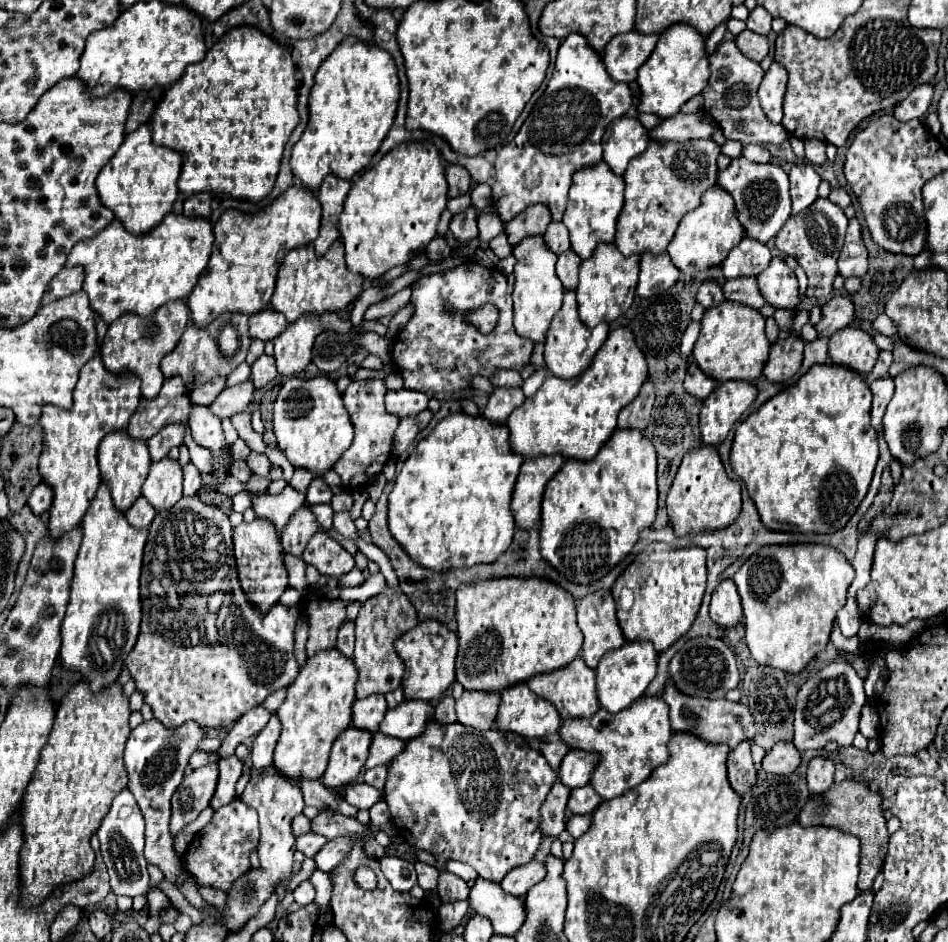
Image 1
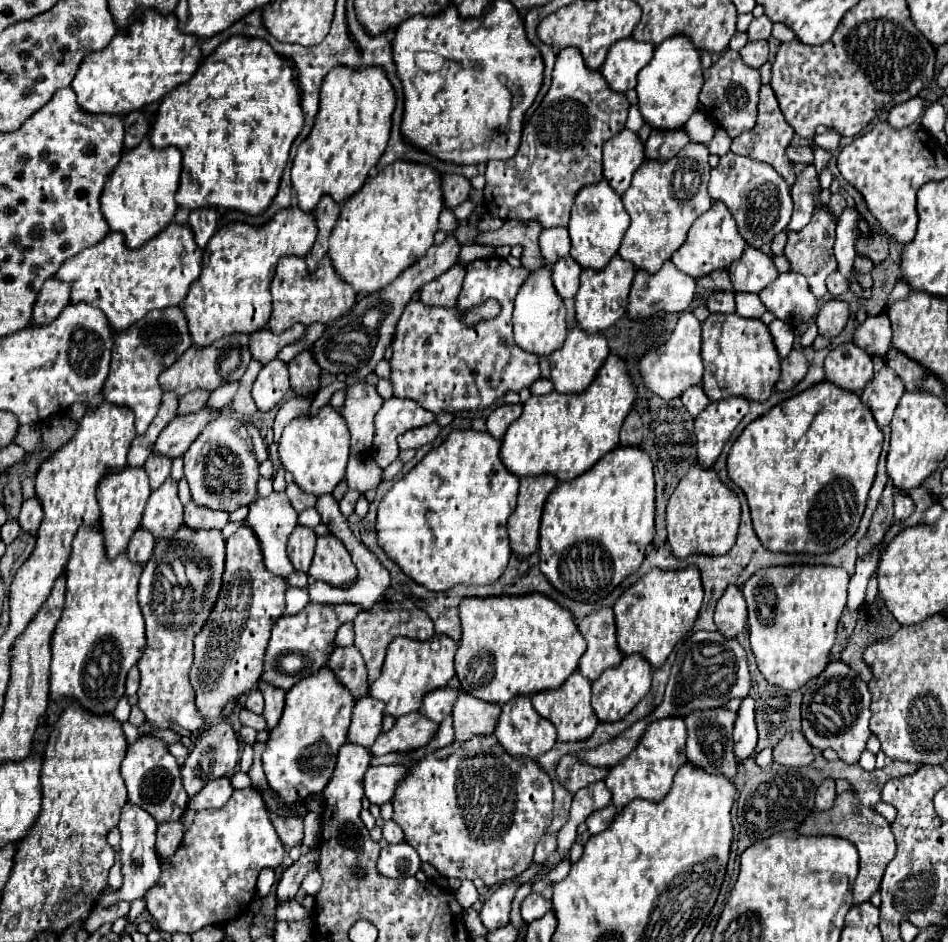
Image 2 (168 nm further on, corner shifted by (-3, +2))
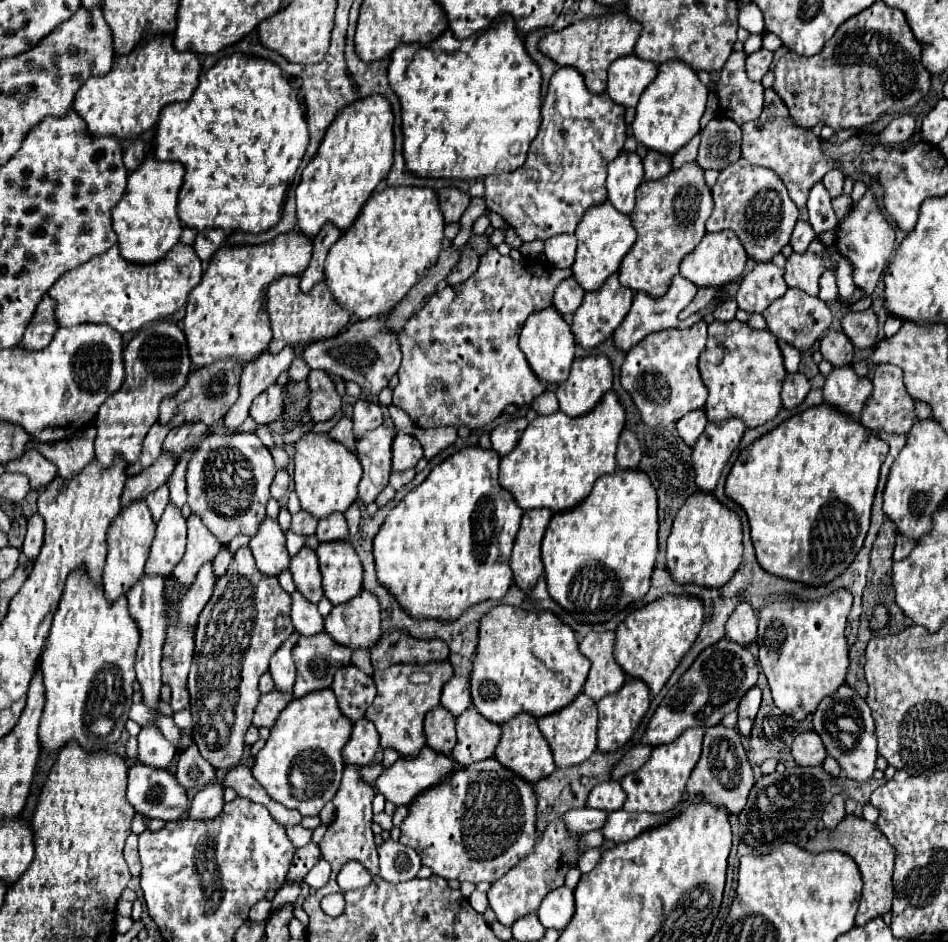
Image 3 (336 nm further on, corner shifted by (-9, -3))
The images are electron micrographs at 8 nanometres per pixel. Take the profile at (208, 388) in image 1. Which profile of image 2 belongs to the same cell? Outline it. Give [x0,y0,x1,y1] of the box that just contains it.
[177,390,209,416]

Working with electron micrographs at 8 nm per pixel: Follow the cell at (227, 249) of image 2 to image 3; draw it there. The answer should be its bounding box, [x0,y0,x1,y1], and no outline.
[183,231,313,367]

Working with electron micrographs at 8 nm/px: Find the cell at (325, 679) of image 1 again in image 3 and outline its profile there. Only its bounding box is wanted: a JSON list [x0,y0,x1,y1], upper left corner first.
[251,689,353,815]

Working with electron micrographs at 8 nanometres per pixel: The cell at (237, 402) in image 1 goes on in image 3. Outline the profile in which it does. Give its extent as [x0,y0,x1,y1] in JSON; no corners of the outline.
[121,451,177,505]

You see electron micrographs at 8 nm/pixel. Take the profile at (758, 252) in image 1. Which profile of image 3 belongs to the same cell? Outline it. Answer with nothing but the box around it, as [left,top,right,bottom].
[737,263,787,313]

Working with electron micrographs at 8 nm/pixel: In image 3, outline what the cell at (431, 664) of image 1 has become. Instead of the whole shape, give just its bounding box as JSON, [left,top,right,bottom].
[365,661,455,757]

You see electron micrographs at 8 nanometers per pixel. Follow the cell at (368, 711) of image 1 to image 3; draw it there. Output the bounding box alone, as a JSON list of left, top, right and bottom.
[343,719,379,765]

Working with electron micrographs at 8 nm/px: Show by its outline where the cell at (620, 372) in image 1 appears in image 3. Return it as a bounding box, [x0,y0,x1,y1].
[499,389,625,513]

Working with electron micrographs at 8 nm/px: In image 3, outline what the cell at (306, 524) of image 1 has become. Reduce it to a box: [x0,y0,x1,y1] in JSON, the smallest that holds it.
[289,547,323,603]

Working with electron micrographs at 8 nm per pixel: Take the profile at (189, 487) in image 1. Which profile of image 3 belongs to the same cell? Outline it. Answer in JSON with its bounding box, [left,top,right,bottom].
[173,513,219,585]

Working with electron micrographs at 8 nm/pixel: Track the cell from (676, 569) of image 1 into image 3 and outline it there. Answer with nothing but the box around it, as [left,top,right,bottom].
[615,595,703,695]

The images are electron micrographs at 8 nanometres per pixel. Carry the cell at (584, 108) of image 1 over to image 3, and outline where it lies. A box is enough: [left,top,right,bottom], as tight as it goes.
[485,67,627,241]

